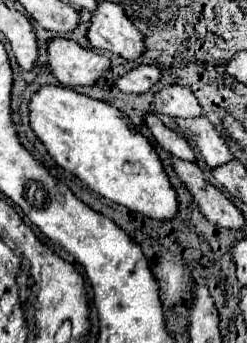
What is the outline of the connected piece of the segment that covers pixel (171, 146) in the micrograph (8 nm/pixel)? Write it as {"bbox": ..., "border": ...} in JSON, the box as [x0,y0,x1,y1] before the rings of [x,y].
{"bbox":[146,114,196,162],"border":[[[148,114],[148,116],[146,116],[146,126],[150,128],[152,136],[156,138],[156,142],[158,142],[166,152],[170,152],[172,156],[176,156],[176,158],[180,158],[180,160],[192,160],[192,162],[196,162],[194,150],[190,148],[188,140],[184,140],[182,136],[178,136],[174,130],[166,128],[154,114]]]}

